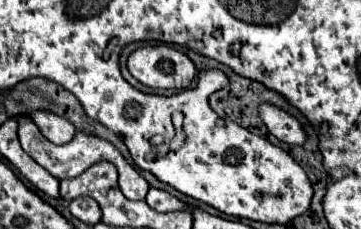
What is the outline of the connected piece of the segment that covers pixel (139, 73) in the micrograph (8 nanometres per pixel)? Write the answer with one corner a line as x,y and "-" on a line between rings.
143,44
127,58
129,72
149,88
183,90
191,84
197,70
193,62
167,44

